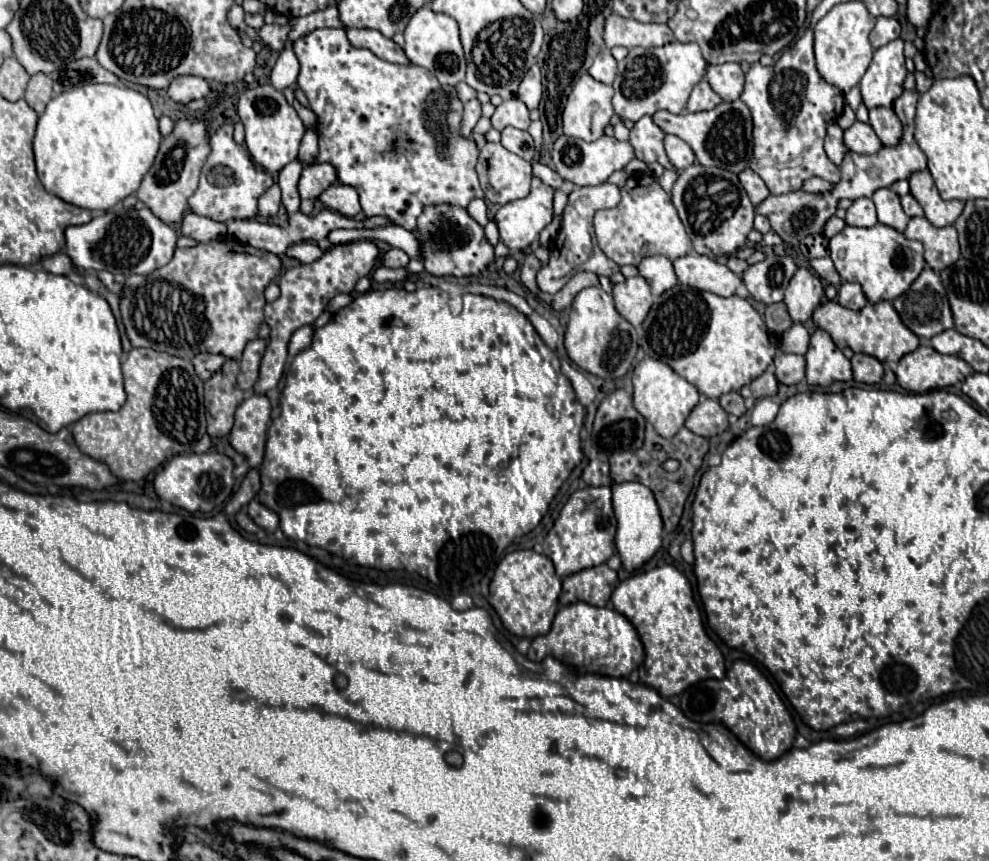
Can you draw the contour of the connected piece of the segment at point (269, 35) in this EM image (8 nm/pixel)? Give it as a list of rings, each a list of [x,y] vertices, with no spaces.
[[[264,24],[258,30],[258,36],[270,52],[280,52],[288,40],[288,30],[290,30],[290,26],[268,26],[268,24]]]

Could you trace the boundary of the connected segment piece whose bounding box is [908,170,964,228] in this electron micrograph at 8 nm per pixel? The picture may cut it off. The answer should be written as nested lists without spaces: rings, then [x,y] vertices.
[[[920,170],[920,172],[912,174],[908,178],[908,182],[910,182],[910,194],[918,200],[926,218],[934,226],[940,226],[940,228],[950,226],[962,214],[964,202],[960,202],[960,200],[948,200],[948,202],[942,200],[928,170]]]

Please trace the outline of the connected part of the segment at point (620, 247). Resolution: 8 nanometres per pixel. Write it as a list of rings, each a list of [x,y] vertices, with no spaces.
[[[650,172],[630,176],[622,186],[620,204],[608,210],[598,210],[594,214],[594,228],[600,250],[620,266],[638,266],[642,258],[652,254],[662,254],[670,260],[676,260],[692,250],[692,242],[676,214],[670,194],[662,190],[656,176]]]

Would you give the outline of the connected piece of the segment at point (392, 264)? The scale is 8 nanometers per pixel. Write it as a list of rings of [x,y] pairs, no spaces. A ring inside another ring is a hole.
[[[390,248],[388,252],[384,252],[382,254],[382,264],[386,266],[386,268],[404,268],[406,264],[408,264],[408,254],[404,254],[402,250],[398,250],[398,248]]]

